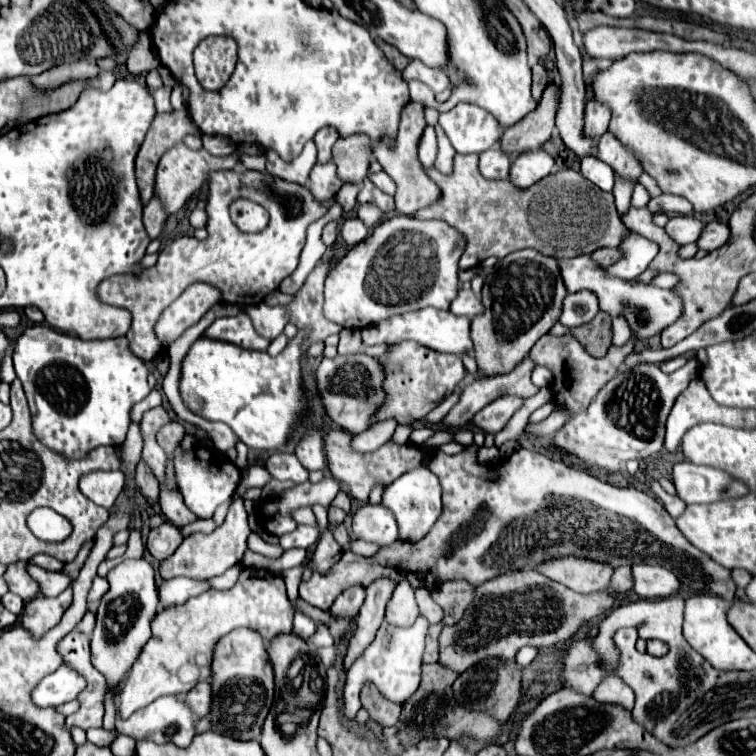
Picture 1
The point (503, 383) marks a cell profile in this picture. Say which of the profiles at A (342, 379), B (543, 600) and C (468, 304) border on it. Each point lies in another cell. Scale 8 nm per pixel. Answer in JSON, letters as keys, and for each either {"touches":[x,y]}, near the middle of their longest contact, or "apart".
{"A":"apart","B":"apart","C":"apart"}

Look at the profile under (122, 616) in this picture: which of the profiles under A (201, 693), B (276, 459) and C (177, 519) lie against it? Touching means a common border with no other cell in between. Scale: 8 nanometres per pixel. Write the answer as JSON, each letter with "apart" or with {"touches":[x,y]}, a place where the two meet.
{"A":"apart","B":"apart","C":"apart"}

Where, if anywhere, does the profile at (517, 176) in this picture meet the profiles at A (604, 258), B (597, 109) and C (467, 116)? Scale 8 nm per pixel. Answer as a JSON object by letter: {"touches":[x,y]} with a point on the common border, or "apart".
{"A":"apart","B":"apart","C":"apart"}

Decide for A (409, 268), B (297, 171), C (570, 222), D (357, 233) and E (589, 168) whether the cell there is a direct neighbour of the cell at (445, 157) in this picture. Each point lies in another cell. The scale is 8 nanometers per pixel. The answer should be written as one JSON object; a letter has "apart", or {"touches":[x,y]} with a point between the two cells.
{"A":"apart","B":"apart","C":{"touches":[446,173]},"D":"apart","E":"apart"}

